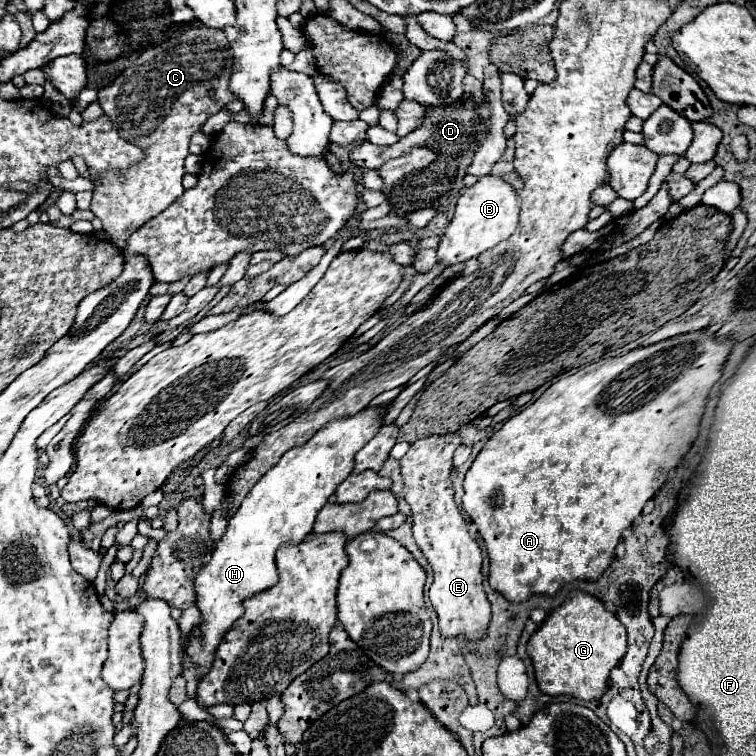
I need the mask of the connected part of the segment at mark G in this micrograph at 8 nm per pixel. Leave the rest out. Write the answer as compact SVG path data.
M572 592L568 596L568 600L554 612L550 612L548 618L544 620L544 624L532 634L532 638L526 646L526 652L532 658L536 682L544 694L574 696L574 698L592 702L592 700L600 700L600 696L606 692L608 676L610 676L612 668L616 668L620 664L620 660L624 658L626 648L628 648L626 630L618 622L618 618L612 612L608 612L604 608L604 604L600 600L596 600L594 596L584 594L584 592Z

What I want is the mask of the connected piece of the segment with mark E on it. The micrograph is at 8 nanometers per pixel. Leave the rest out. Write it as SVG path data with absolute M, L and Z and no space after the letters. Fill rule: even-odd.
M442 434L442 436L430 436L414 442L406 456L400 458L402 464L402 478L404 478L404 492L402 496L412 508L412 524L414 524L414 538L424 556L428 558L432 570L434 570L434 582L430 586L430 602L438 614L438 628L442 638L458 638L462 636L468 642L478 642L486 636L486 626L490 622L490 602L486 598L486 592L482 588L482 550L478 548L478 542L468 534L466 522L454 502L454 488L450 480L450 468L452 468L452 456L454 450L462 444L462 438L458 434Z

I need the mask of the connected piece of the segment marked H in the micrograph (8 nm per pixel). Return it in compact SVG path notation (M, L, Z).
M388 406L366 408L356 416L328 422L328 426L318 430L318 434L306 446L288 450L280 462L254 484L236 514L228 520L224 536L214 546L212 560L194 578L194 606L200 610L200 622L194 626L188 638L190 642L186 644L186 656L190 658L198 676L208 674L220 638L224 638L228 626L232 626L244 614L242 602L278 582L274 562L276 550L282 544L300 544L310 534L320 506L324 506L336 486L350 476L354 454L374 438L386 412Z

